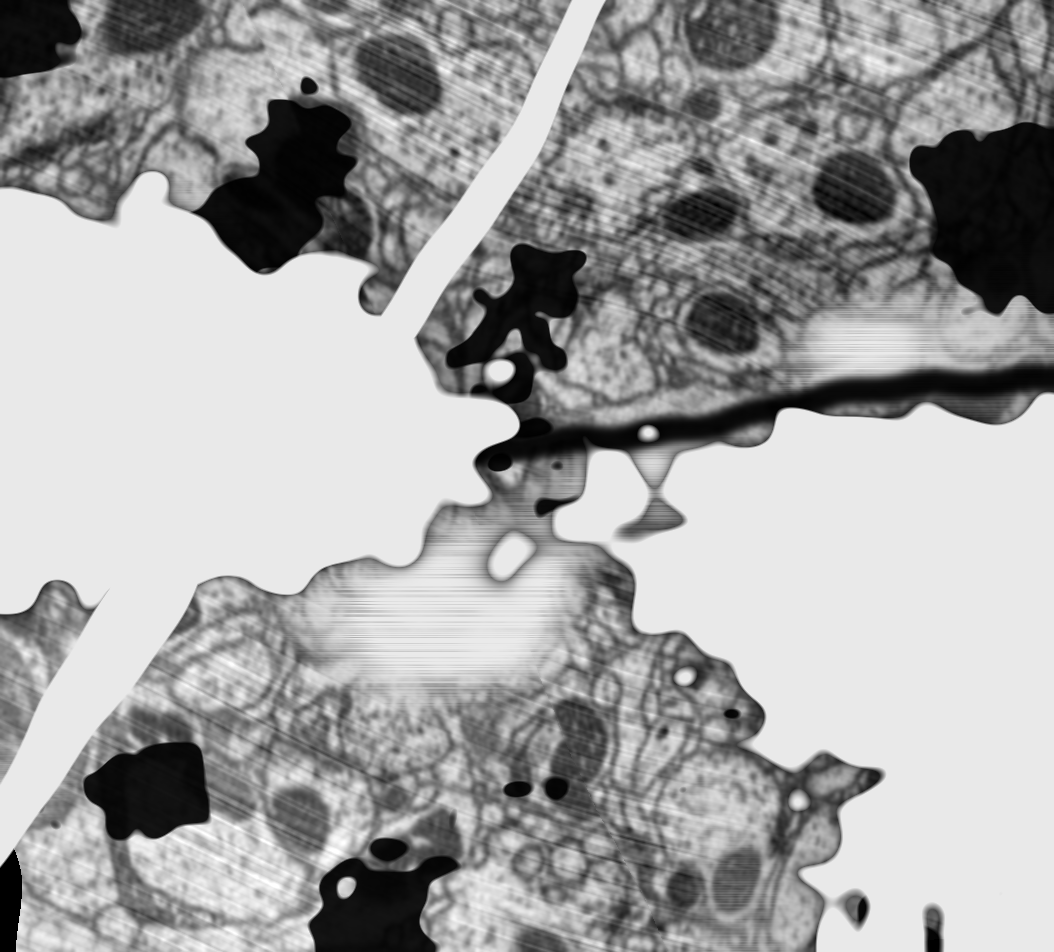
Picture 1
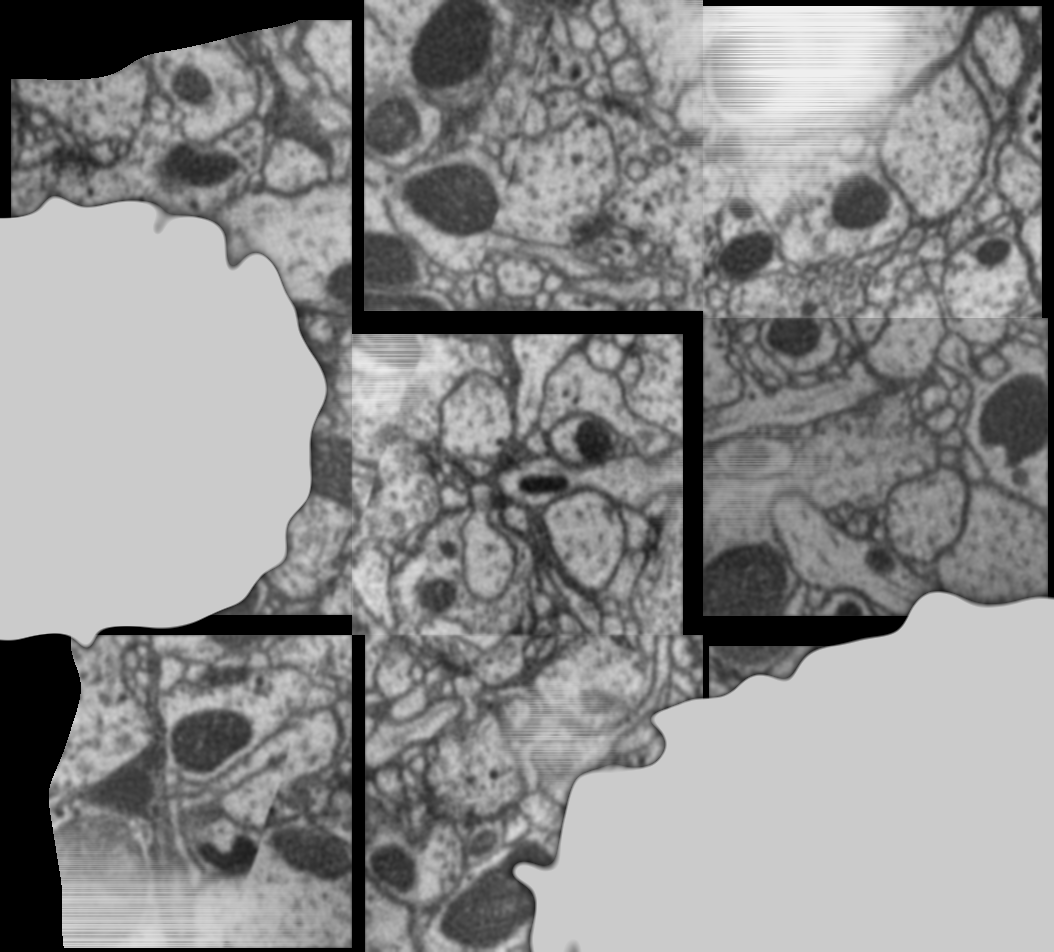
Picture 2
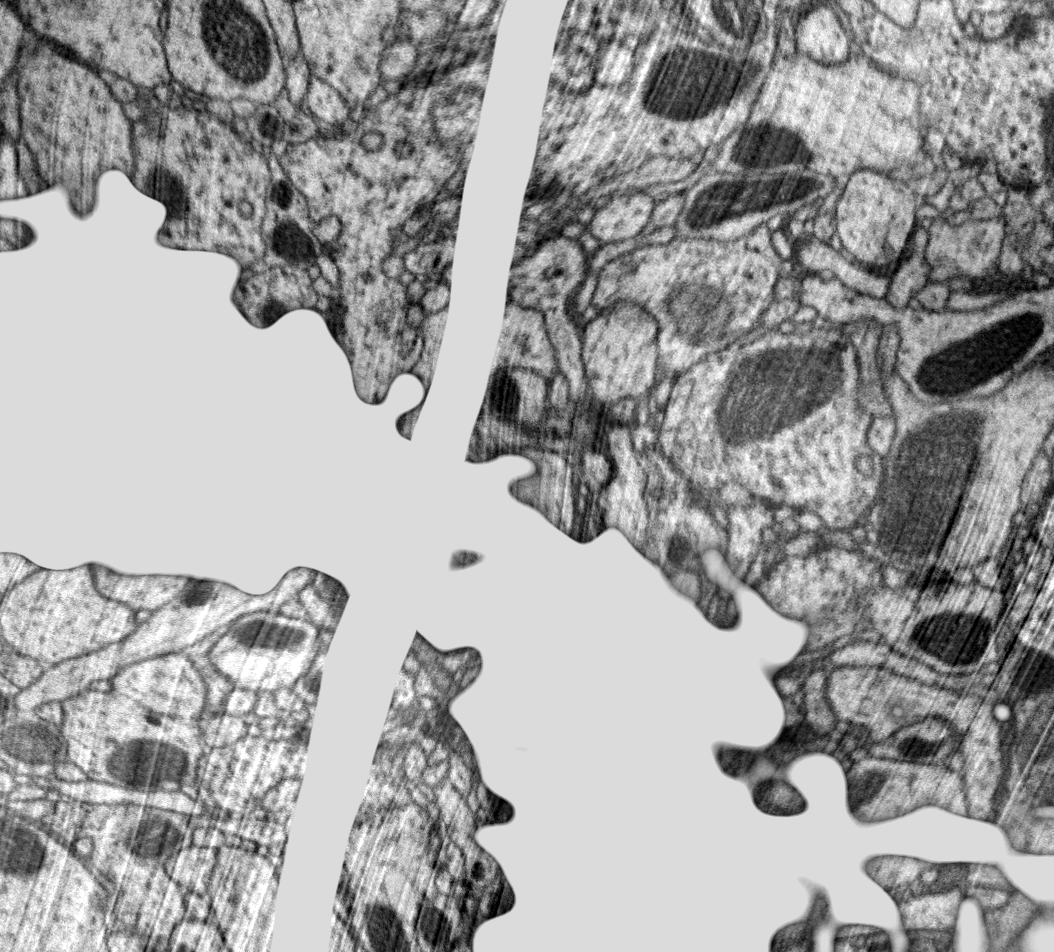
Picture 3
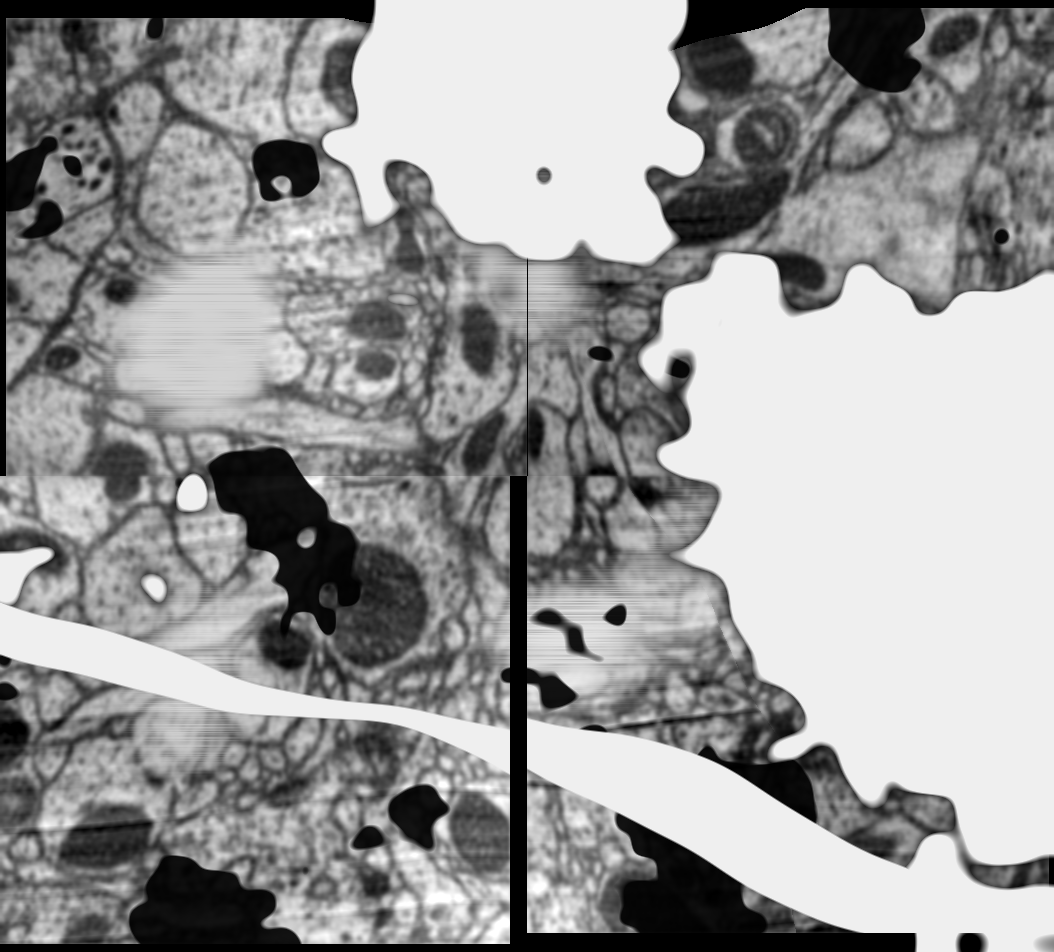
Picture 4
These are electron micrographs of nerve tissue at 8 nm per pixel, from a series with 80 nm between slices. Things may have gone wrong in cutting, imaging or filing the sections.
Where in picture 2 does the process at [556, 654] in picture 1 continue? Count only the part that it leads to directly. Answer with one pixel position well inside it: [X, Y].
[646, 731]

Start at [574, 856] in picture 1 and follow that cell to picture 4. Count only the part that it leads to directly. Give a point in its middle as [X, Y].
[502, 936]

